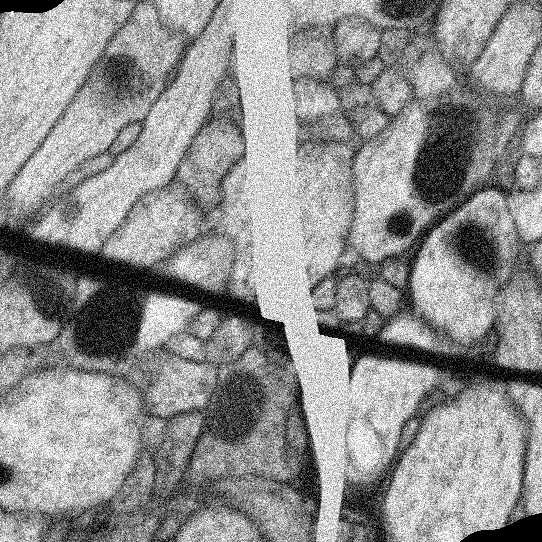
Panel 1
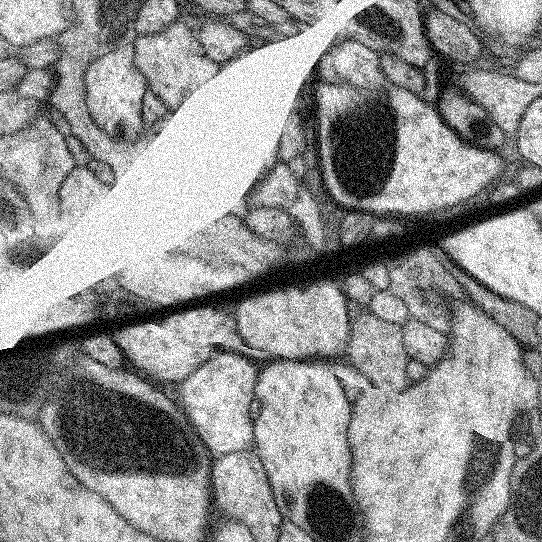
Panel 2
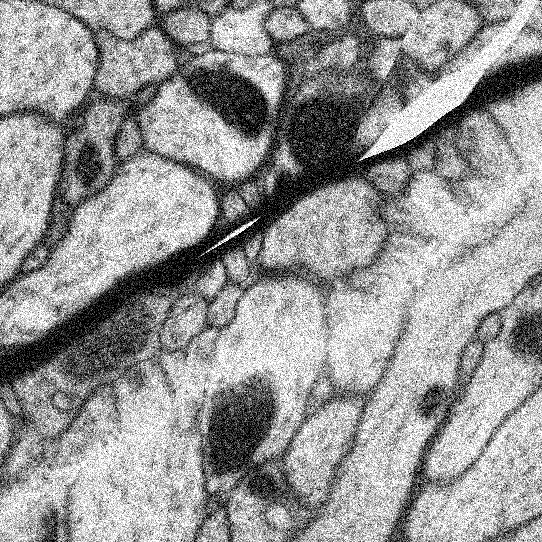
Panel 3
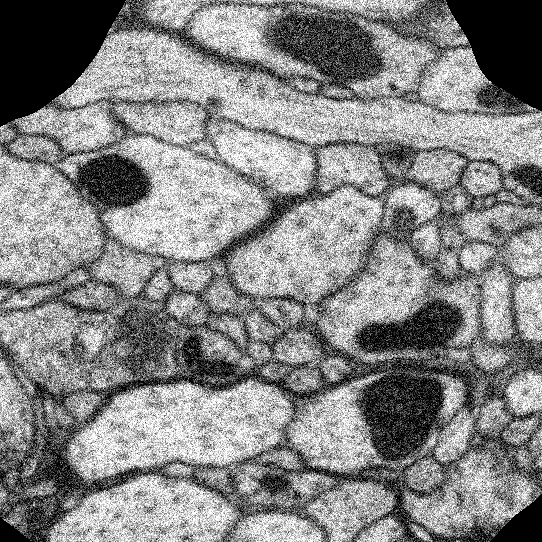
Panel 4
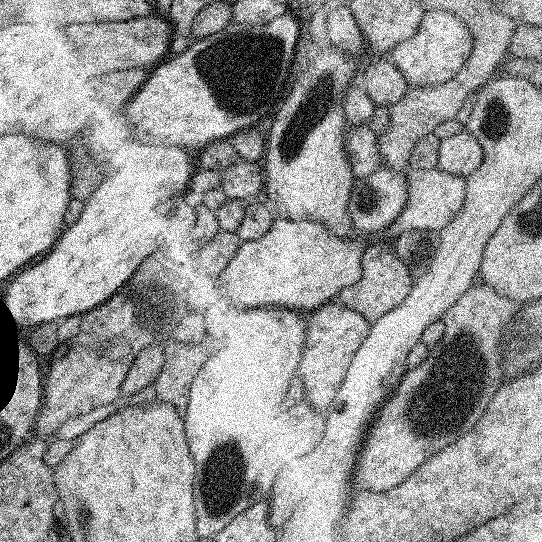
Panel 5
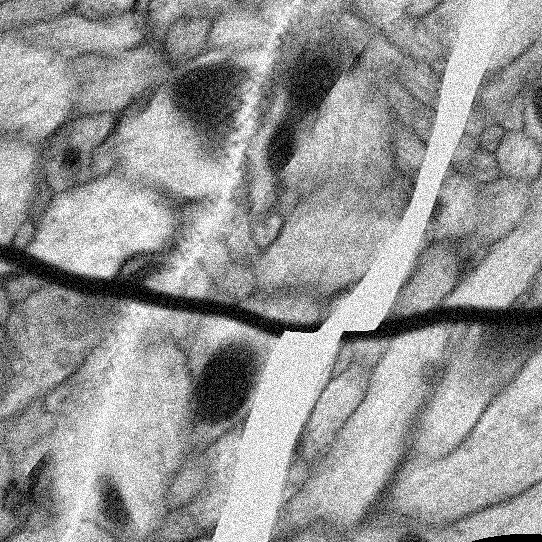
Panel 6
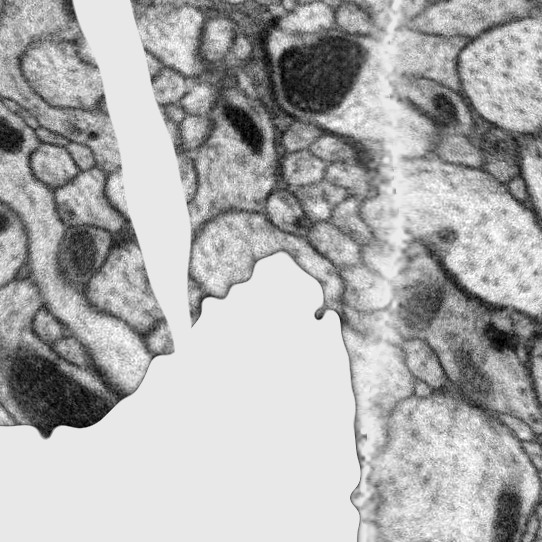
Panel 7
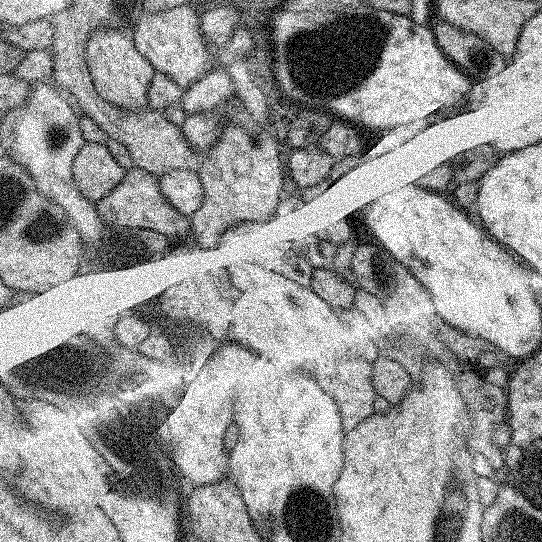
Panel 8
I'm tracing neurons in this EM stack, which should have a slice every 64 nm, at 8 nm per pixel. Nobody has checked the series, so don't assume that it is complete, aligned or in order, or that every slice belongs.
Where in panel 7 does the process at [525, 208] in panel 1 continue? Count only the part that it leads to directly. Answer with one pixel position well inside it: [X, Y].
[305, 19]

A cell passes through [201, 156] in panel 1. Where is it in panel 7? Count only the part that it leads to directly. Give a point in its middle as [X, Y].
[122, 285]

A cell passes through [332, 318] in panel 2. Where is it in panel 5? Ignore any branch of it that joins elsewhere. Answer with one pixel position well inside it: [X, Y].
[297, 270]

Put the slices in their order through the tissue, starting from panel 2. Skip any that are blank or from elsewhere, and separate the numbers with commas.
2, 8, 7, 5, 4, 6, 3, 1

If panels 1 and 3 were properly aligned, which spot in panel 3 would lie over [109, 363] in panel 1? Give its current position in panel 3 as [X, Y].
[209, 427]

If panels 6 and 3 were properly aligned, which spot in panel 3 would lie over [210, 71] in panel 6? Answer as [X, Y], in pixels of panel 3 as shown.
[212, 72]

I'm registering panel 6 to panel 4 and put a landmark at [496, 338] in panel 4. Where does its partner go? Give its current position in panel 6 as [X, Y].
[331, 21]

